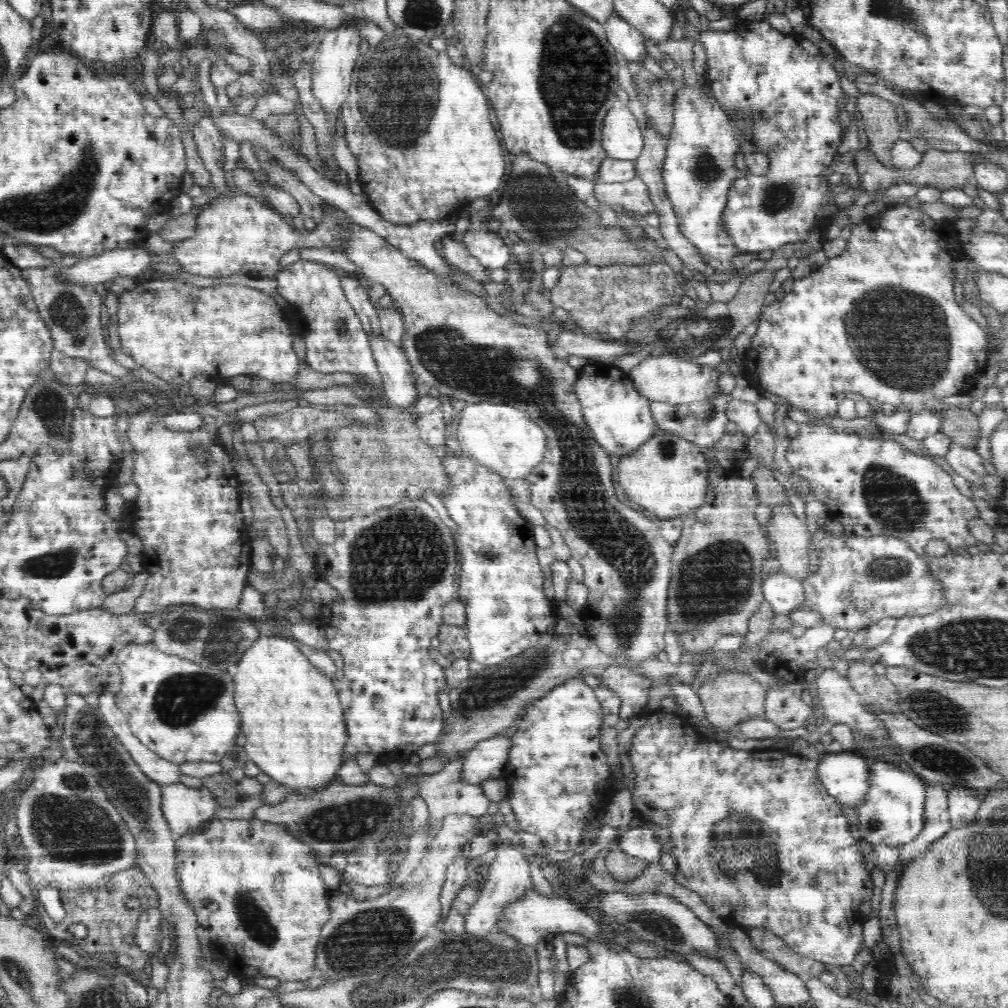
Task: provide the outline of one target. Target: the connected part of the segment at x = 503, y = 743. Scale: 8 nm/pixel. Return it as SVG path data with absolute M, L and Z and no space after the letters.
M502 733L492 739L482 740L462 758L459 780L467 784L482 784L496 780L503 774L503 766L509 759L511 738Z

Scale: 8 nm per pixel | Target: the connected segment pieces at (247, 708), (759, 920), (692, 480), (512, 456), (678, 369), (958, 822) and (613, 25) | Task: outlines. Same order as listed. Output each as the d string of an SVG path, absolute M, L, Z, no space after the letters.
M263 629L263 633L259 634L254 645L247 652L244 652L240 663L237 664L235 669L236 672L233 674L233 681L235 682L234 700L241 718L241 741L249 760L252 760L259 767L259 770L267 774L272 780L276 780L276 782L291 788L294 792L297 792L298 788L311 788L316 790L337 780L338 770L342 766L344 746L346 746L346 740L348 740L348 730L344 717L344 709L342 709L342 705L340 704L338 691L334 687L335 681L333 679L330 680L320 669L315 668L308 661L308 658L298 649L298 642L291 638L278 637L276 633L270 632L267 629Z
M656 710L652 713L650 718L646 720L646 724L642 726L640 730L636 732L634 737L631 739L631 746L629 748L629 760L632 763L632 770L636 773L634 776L634 788L631 790L631 799L633 804L633 810L636 814L636 822L642 825L649 825L656 828L664 828L670 832L670 844L673 848L669 852L675 860L676 874L673 874L673 877L677 880L677 883L696 894L701 896L701 899L724 921L733 924L733 926L744 929L745 931L752 930L752 928L763 928L764 930L769 930L772 934L779 936L785 943L788 948L791 948L796 954L804 956L806 958L817 960L818 962L824 964L832 964L834 966L844 966L851 965L854 958L858 954L861 946L863 944L862 937L862 924L864 922L864 916L860 913L860 903L864 898L870 900L872 896L872 889L875 887L872 883L872 878L870 877L870 867L868 864L865 864L862 853L858 849L858 839L854 838L852 833L852 824L846 819L846 816L842 813L841 806L836 798L830 796L826 789L822 786L822 783L818 780L817 775L817 766L819 759L805 759L798 755L794 755L791 752L780 750L776 753L763 753L760 751L754 750L739 750L734 749L733 747L721 746L719 742L710 737L705 731L696 725L694 722L691 722L688 718L683 717L681 714L665 713L663 710Z
M661 430L638 446L634 452L620 457L617 465L618 482L626 496L640 504L645 513L662 519L683 517L706 502L708 492L709 456L699 446L667 430Z
M467 403L467 405L459 412L458 418L459 421L455 428L457 430L456 434L461 447L461 452L468 455L478 464L485 466L488 470L497 472L508 482L527 477L532 472L532 469L544 458L547 445L546 435L539 425L523 410L518 410L506 403Z
M649 355L634 366L627 375L636 387L636 391L650 401L670 404L688 404L690 402L706 402L718 396L718 377L720 372L716 367L698 365L684 358L673 355Z
M954 788L947 793L952 826L966 827L982 812L980 809L982 792Z
M612 14L603 25L607 39L618 56L629 62L642 62L647 51L646 38L637 28L616 14Z

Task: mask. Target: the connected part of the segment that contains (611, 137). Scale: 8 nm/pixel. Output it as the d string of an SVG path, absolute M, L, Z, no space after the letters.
M618 98L608 110L602 128L602 149L608 158L632 160L640 156L644 146L643 131L628 103L622 103Z

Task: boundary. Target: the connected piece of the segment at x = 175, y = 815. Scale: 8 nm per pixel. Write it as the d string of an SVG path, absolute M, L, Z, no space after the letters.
M183 783L161 787L161 809L175 836L186 836L209 821L218 808L212 793Z

